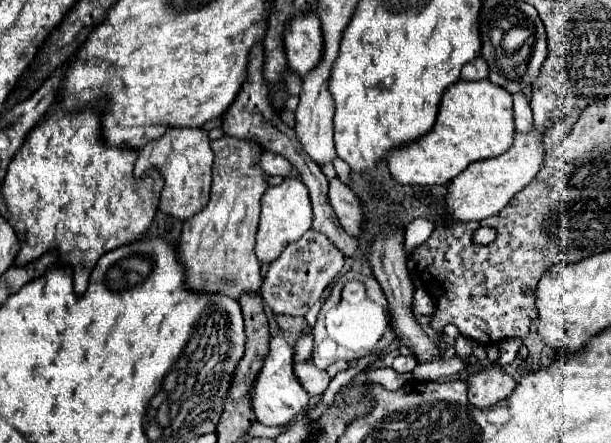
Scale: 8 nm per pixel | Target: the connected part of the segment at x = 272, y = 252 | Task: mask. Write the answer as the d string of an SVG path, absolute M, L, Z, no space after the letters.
M286 177L280 185L268 187L262 195L262 213L256 233L256 257L260 263L272 263L288 243L300 239L312 227L312 203L308 189L298 177Z

